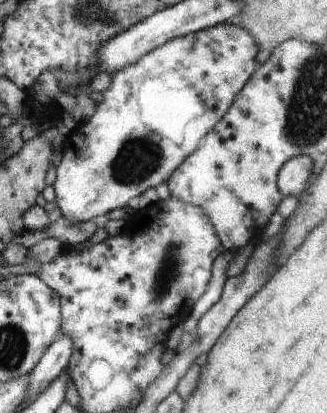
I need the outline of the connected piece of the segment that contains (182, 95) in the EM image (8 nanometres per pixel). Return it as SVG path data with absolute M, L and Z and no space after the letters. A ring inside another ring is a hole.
M226 22L171 39L144 54L136 63L111 74L109 88L103 91L103 101L96 104L93 116L81 127L85 147L63 149L63 159L56 167L55 201L63 216L73 222L87 222L96 216L125 209L146 190L167 182L227 114L235 97L259 67L256 59L259 51L256 40L246 28Z

